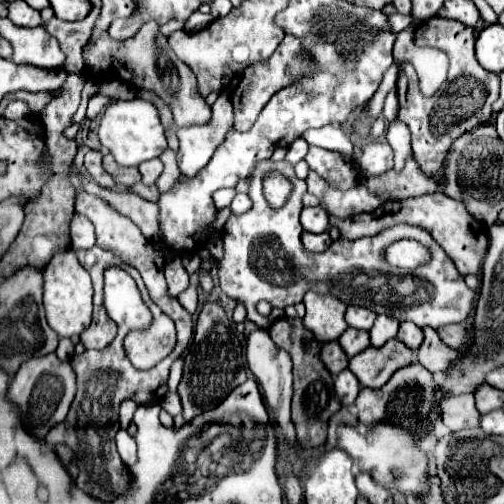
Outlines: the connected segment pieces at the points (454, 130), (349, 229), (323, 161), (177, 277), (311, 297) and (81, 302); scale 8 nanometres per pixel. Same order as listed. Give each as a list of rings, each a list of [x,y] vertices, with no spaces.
[[[431,17],[423,21],[415,29],[415,45],[417,47],[437,47],[443,49],[449,55],[449,75],[443,87],[433,95],[425,97],[419,91],[419,81],[411,65],[403,65],[399,71],[397,81],[397,95],[399,95],[399,121],[405,121],[405,125],[411,129],[411,143],[413,143],[413,157],[419,163],[421,171],[427,177],[433,177],[437,169],[441,167],[447,149],[451,143],[461,137],[467,131],[477,129],[479,125],[487,123],[491,119],[491,105],[499,97],[499,77],[491,71],[485,71],[479,61],[475,59],[475,29],[443,19],[443,17]]]
[[[433,193],[433,195],[425,195],[425,197],[405,199],[405,201],[399,201],[399,203],[389,203],[389,207],[385,205],[377,211],[359,213],[359,215],[353,215],[353,217],[343,219],[343,221],[331,217],[331,225],[339,227],[341,237],[345,237],[345,239],[377,235],[385,227],[391,227],[391,225],[397,225],[397,223],[409,223],[409,225],[423,227],[447,251],[447,255],[451,255],[451,259],[457,265],[461,275],[469,275],[469,273],[479,275],[483,257],[487,253],[485,229],[483,229],[483,225],[481,225],[481,229],[475,229],[475,219],[467,213],[465,205],[461,201],[455,201],[447,195],[443,195],[443,193]]]
[[[309,147],[305,157],[309,167],[319,173],[331,187],[351,189],[357,185],[357,173],[351,167],[351,161],[341,153],[327,151],[321,147]]]
[[[175,255],[167,265],[165,265],[165,277],[167,277],[167,285],[169,285],[169,293],[173,297],[177,297],[179,293],[183,293],[189,287],[189,273],[185,271],[181,257]]]
[[[309,291],[303,299],[307,313],[303,317],[303,325],[313,333],[313,337],[319,343],[335,341],[339,335],[347,329],[347,323],[343,319],[345,315],[345,303],[331,297],[331,295],[315,295]]]
[[[63,251],[55,255],[49,265],[43,269],[45,277],[45,295],[43,295],[43,305],[47,311],[47,321],[51,329],[59,337],[71,337],[71,335],[81,335],[83,329],[89,327],[91,323],[91,311],[93,311],[93,285],[89,273],[83,269],[83,265],[77,261],[73,251]]]

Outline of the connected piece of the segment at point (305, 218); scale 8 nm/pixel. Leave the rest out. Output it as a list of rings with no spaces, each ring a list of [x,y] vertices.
[[[305,207],[301,211],[301,225],[311,233],[323,233],[329,229],[329,213],[319,207]]]

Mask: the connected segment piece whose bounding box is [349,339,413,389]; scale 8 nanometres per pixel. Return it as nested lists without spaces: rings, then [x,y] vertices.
[[[397,339],[387,341],[383,347],[367,347],[363,353],[349,359],[349,369],[357,375],[359,383],[363,387],[383,387],[389,377],[405,367],[411,365],[413,351],[409,347],[403,347]]]

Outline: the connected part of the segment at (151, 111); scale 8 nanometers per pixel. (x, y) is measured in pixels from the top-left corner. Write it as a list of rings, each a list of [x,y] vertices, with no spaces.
[[[139,97],[131,101],[113,101],[107,105],[99,125],[99,139],[101,145],[107,147],[115,161],[123,167],[137,167],[147,159],[159,157],[167,149],[165,129],[161,125],[155,105]]]

